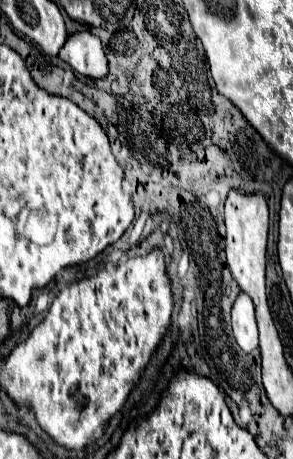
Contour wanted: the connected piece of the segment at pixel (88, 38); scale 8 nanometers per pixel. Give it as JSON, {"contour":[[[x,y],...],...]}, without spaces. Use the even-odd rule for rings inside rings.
{"contour":[[[89,31],[71,35],[63,45],[63,49],[59,51],[59,57],[67,65],[71,65],[77,73],[91,79],[101,79],[109,73],[103,45],[99,37],[95,37]]]}

